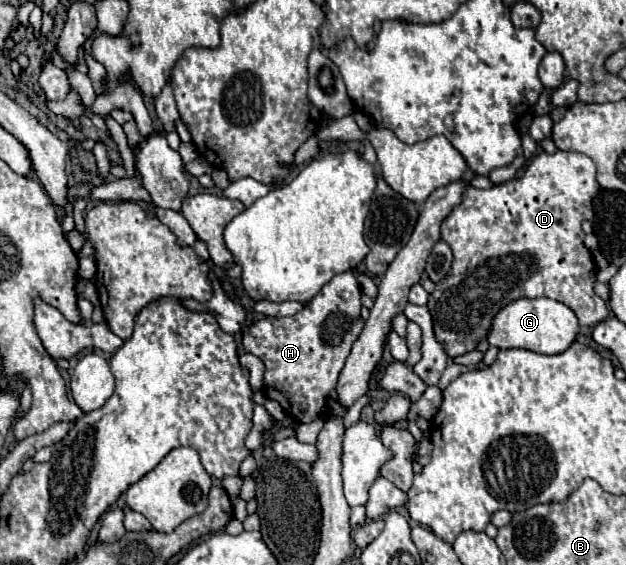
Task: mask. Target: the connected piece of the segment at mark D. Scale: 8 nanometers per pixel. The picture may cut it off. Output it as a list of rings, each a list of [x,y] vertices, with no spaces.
[[[540,152],[530,164],[528,168],[524,170],[522,178],[514,178],[514,180],[508,180],[504,184],[498,184],[498,186],[492,186],[488,190],[478,190],[478,188],[472,188],[468,186],[466,192],[462,194],[462,204],[458,204],[458,208],[452,208],[450,216],[446,216],[446,220],[442,220],[442,240],[452,248],[454,252],[454,262],[452,262],[452,268],[448,272],[446,278],[442,278],[438,284],[436,284],[436,290],[430,294],[428,298],[428,308],[430,308],[430,316],[434,316],[434,336],[438,336],[438,340],[442,340],[442,344],[446,344],[446,354],[454,360],[456,356],[462,356],[466,352],[472,352],[476,350],[476,346],[486,340],[488,332],[490,332],[490,324],[494,320],[494,316],[510,302],[518,300],[518,298],[552,298],[552,300],[558,300],[562,304],[566,304],[578,318],[580,326],[594,326],[598,322],[602,322],[606,316],[608,316],[608,308],[604,304],[602,298],[598,298],[594,294],[594,282],[596,282],[596,266],[594,266],[594,260],[592,260],[592,254],[590,250],[584,246],[584,232],[582,232],[582,222],[584,220],[592,220],[595,218],[594,210],[592,210],[592,200],[596,198],[600,186],[596,182],[596,166],[594,162],[584,156],[584,154],[578,154],[578,152],[554,152],[554,154],[548,154],[548,152]]]

